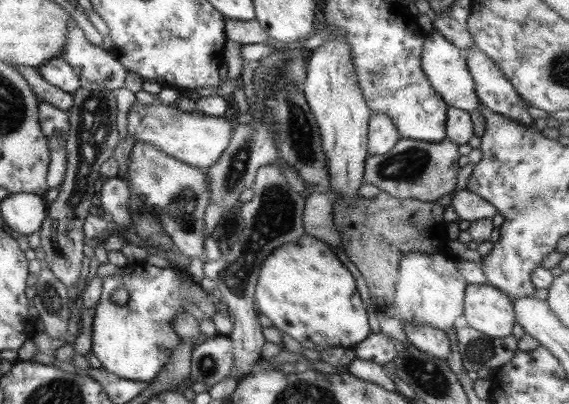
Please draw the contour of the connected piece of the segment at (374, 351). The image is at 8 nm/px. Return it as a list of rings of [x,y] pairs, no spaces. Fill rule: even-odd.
[[[372,332],[362,342],[359,342],[353,350],[357,359],[367,359],[377,365],[385,364],[395,360],[399,352],[395,339],[383,332]]]

